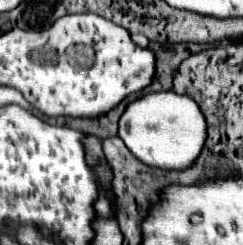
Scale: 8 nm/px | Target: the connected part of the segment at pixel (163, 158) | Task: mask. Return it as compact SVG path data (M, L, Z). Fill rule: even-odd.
M172 90L156 92L128 104L120 116L118 136L140 162L162 170L182 170L194 164L204 148L206 120L192 98L180 96Z

